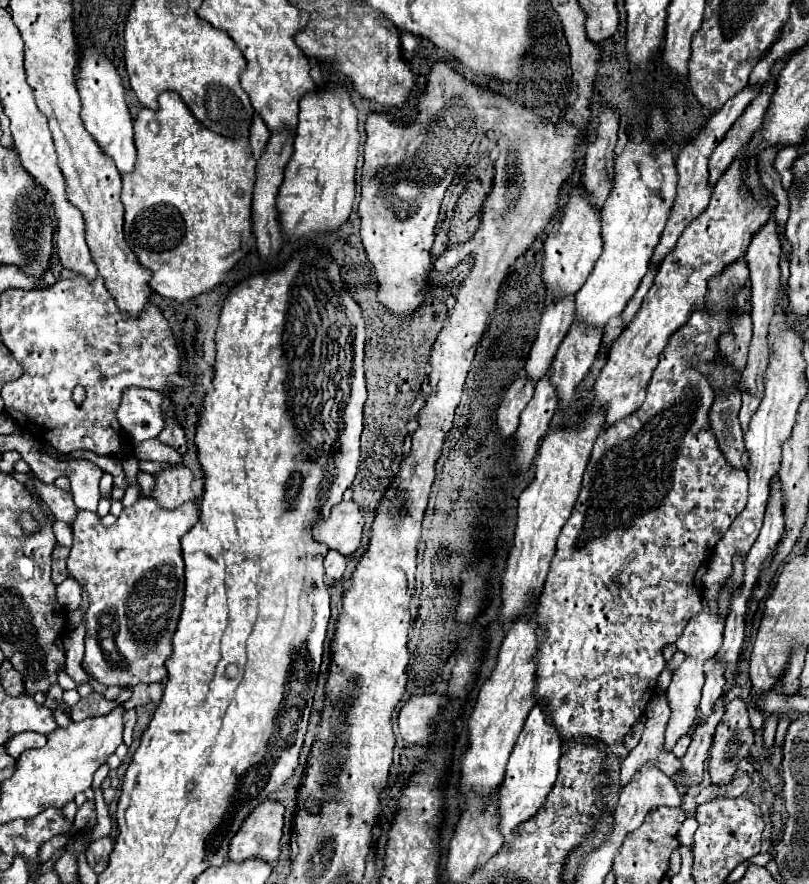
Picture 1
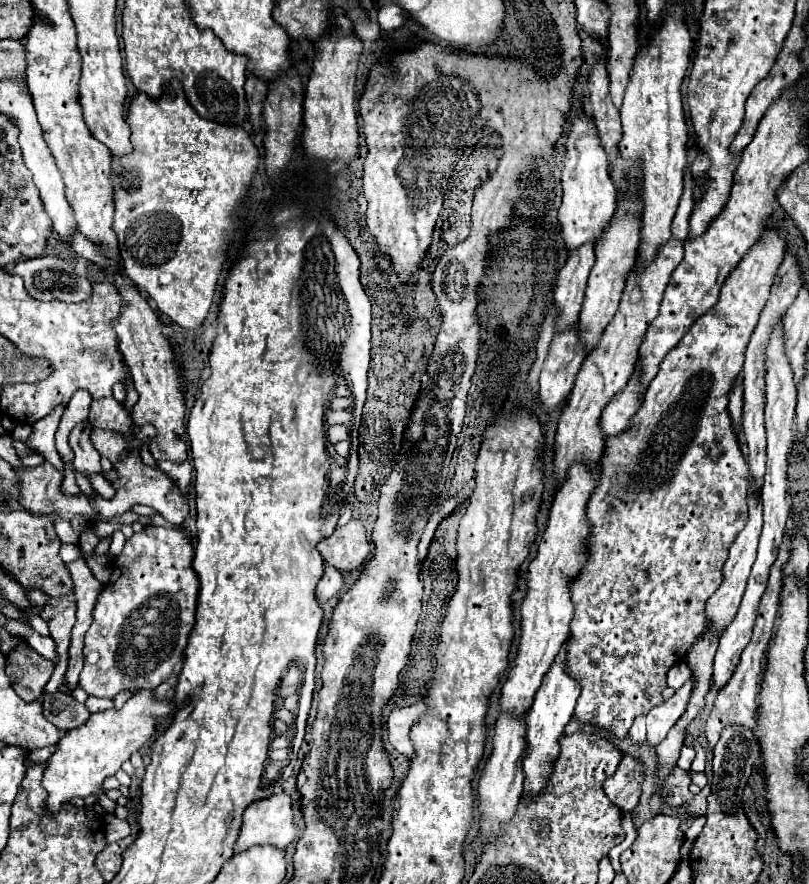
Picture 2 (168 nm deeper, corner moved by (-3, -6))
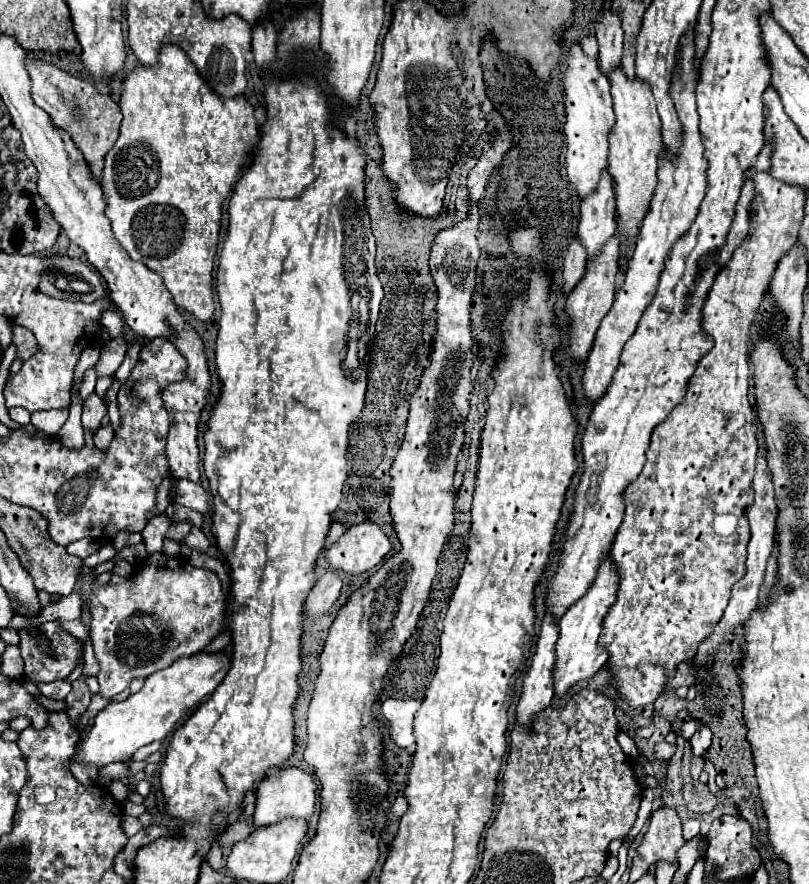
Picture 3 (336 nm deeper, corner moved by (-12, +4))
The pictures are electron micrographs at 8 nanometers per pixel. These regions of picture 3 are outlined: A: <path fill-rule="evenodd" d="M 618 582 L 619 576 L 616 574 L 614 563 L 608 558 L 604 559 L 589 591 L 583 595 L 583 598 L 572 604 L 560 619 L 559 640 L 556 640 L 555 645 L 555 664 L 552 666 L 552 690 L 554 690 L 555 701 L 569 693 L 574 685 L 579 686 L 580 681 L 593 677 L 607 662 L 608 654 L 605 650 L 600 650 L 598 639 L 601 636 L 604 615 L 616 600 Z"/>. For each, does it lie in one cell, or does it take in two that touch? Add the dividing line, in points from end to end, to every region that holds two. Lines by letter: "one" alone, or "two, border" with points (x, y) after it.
A: one

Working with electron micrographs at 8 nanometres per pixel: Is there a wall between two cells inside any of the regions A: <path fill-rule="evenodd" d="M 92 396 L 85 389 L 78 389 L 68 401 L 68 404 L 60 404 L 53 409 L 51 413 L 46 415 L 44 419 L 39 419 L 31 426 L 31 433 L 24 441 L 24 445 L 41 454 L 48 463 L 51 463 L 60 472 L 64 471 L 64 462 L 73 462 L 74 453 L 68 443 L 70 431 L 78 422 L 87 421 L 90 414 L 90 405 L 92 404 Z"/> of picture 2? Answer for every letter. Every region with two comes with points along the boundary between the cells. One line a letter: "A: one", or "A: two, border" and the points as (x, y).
A: two, border (67, 404), (61, 414), (54, 435), (55, 449), (65, 461)

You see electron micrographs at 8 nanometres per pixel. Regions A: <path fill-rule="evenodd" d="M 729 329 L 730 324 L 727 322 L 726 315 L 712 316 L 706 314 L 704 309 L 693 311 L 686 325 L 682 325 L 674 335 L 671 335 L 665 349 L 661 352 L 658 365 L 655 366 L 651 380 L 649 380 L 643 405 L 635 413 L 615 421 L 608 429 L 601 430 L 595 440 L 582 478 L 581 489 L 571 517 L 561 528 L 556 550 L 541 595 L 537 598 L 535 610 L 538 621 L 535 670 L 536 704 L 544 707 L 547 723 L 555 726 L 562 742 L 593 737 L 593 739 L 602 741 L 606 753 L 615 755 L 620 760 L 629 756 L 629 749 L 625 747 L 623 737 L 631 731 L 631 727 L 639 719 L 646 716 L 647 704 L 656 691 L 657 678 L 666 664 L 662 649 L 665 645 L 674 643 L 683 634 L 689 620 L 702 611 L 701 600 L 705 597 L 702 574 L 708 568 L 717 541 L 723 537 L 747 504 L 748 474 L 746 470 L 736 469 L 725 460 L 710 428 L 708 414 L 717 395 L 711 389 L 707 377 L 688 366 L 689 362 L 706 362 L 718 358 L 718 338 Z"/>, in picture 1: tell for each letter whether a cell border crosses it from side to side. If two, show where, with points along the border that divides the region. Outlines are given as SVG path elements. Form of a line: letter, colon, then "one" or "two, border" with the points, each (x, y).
A: one

